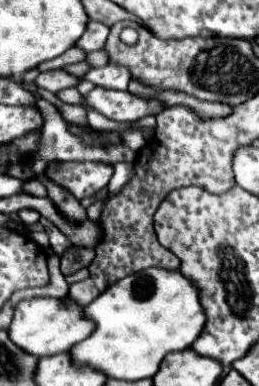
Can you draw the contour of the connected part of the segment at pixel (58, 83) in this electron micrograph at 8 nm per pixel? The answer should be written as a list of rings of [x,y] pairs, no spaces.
[[[64,70],[42,72],[42,74],[34,80],[34,84],[36,84],[38,88],[44,88],[44,90],[48,90],[48,92],[60,92],[60,90],[64,90],[64,88],[76,86],[76,82],[78,82],[78,78],[70,76],[70,74],[64,72]]]

